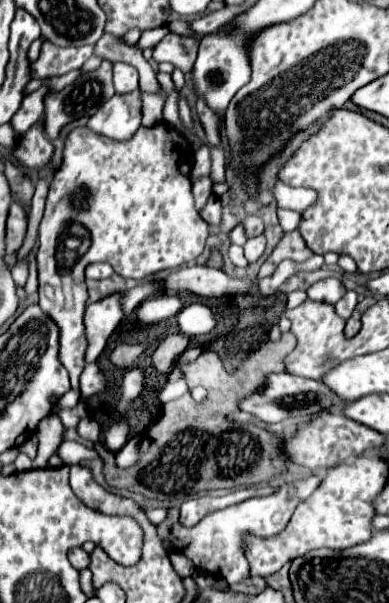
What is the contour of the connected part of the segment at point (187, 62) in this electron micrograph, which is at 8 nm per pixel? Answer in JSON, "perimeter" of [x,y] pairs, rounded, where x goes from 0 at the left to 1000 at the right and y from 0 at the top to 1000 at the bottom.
{"perimeter":[[[434,51],[393,78],[393,98],[404,104],[414,104],[414,101],[445,104],[470,121],[481,121],[486,114],[496,114],[496,104],[506,98],[506,81],[512,81],[512,68],[501,68],[501,61],[486,61],[481,65],[470,58],[455,58],[455,55]]]}

